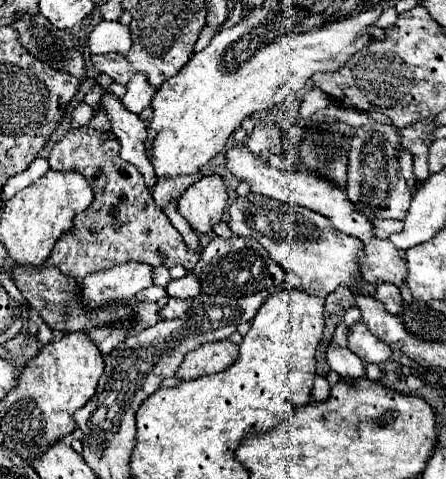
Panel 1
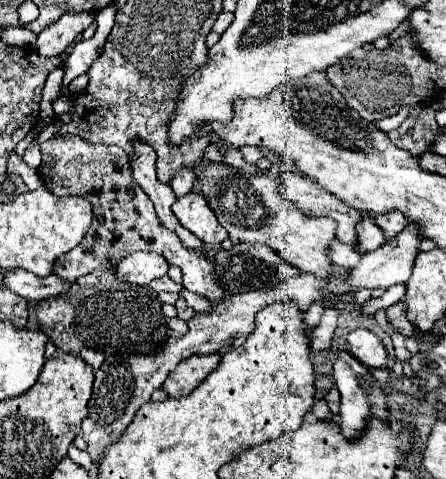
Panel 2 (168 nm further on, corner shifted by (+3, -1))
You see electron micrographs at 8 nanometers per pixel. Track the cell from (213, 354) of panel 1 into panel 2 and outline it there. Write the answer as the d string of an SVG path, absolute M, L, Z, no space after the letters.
M220 353L188 357L186 361L182 361L168 375L168 379L164 381L162 389L166 389L166 393L170 397L184 397L184 395L188 395L202 379L208 377L208 373L212 373L220 365L220 359L222 359Z

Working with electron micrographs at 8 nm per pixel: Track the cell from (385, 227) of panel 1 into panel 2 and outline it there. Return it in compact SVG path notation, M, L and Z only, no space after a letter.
M364 217L358 223L358 251L360 253L378 249L384 241L386 241L386 235L382 233L382 229L378 229L378 225L374 225L372 219Z

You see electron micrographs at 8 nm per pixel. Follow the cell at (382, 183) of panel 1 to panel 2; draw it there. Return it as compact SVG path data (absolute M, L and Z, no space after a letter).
M390 211L390 213L380 213L380 215L370 215L370 219L374 219L374 223L386 233L386 239L396 237L404 225L406 225L406 217L400 211Z

